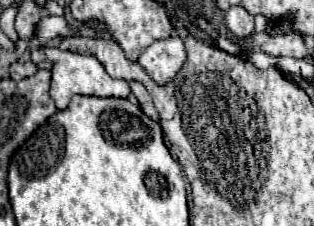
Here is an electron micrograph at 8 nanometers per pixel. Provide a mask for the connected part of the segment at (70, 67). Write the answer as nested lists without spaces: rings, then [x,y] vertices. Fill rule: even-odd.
[[[54,47],[32,49],[32,61],[50,61],[52,63],[52,87],[50,97],[58,109],[66,109],[74,95],[94,95],[94,97],[128,97],[130,87],[122,79],[114,79],[106,73],[104,65],[94,55],[80,55],[70,51],[60,51]]]

